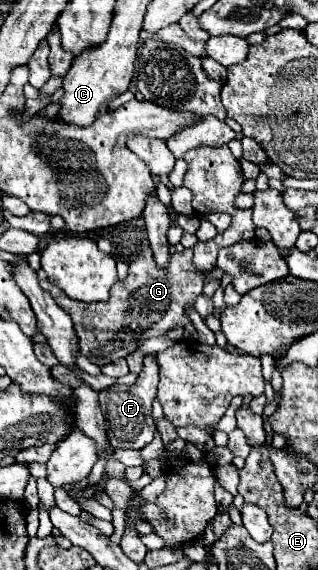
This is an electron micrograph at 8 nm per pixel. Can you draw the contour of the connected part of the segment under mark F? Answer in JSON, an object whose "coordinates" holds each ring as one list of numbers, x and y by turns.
{"coordinates":[[155,353,143,355,143,369,139,373,139,379,133,385,113,385,99,393,99,403,105,415,105,427,109,443,115,449,141,449,147,443,153,441,155,435,155,421,151,417,151,403,157,395,157,383,159,383,159,363,155,359]]}

